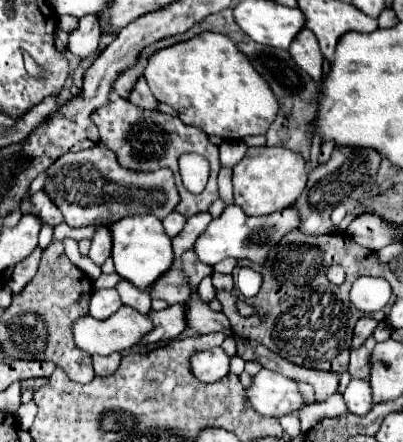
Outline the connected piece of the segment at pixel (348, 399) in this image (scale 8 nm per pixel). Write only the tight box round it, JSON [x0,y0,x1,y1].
[345,379,373,415]

